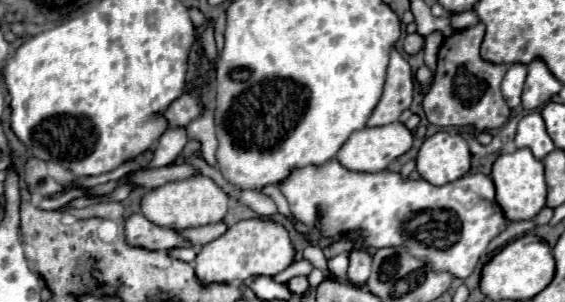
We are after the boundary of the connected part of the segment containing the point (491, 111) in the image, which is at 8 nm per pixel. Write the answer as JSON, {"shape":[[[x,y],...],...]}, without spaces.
{"shape":[[[479,22],[477,26],[457,30],[453,36],[443,40],[435,80],[423,100],[425,116],[429,122],[435,122],[435,126],[475,126],[479,130],[493,130],[507,122],[511,110],[499,90],[507,64],[491,64],[481,58],[479,48],[483,36],[485,24]]]}

